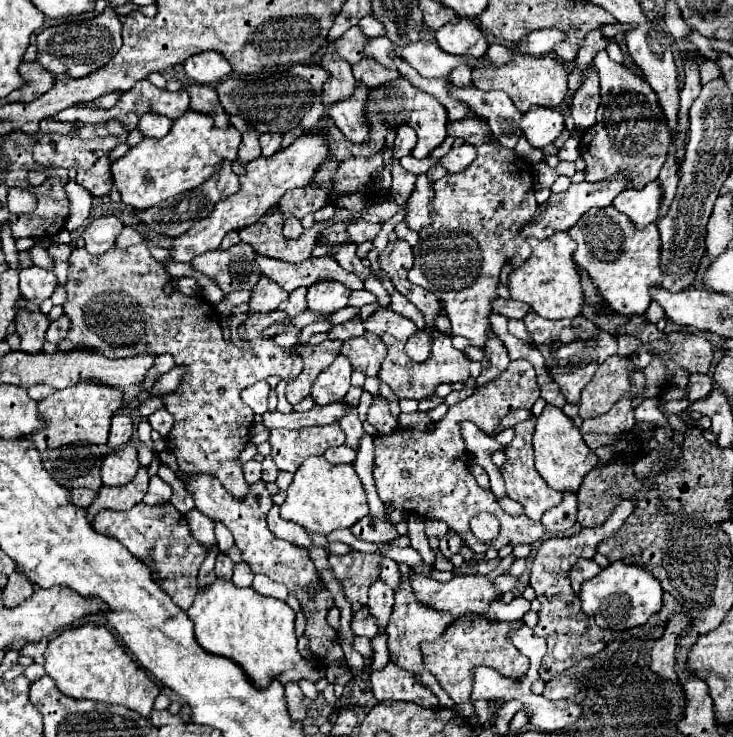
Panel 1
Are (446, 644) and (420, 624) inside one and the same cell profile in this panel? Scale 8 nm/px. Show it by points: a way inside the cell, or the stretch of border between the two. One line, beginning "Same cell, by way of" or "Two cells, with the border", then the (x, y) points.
Two cells, with the border (422, 660), (419, 645), (422, 642), (428, 642), (429, 639), (439, 638), (445, 632), (445, 629), (449, 628), (454, 619)

